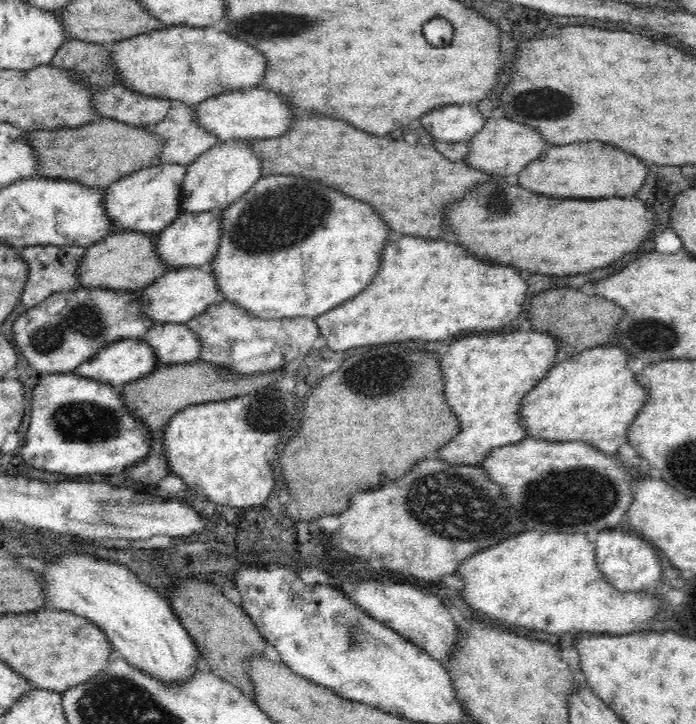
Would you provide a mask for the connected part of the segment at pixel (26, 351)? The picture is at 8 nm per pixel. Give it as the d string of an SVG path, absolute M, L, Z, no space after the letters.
M78 286L68 292L51 294L16 319L14 340L21 354L38 372L72 372L104 347L128 338L144 339L148 330L152 330L156 322L142 311L141 294L141 290L114 290L98 286Z

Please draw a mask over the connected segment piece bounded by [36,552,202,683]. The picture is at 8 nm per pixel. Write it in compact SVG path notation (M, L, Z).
M63 552L59 556L46 556L42 560L36 560L40 564L38 574L42 580L42 594L46 603L44 609L69 612L85 618L108 637L112 650L126 658L131 665L166 683L181 681L195 671L195 662L202 658L194 641L170 609L167 600L155 594L147 584L140 582L134 571L123 564L102 560L88 552Z

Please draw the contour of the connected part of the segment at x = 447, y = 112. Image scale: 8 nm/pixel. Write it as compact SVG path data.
M456 104L426 114L422 124L430 128L432 136L440 142L470 141L486 124L482 116L472 104Z

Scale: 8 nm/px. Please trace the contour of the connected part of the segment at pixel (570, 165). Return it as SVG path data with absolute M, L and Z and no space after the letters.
M574 142L570 146L552 146L544 154L544 158L532 162L520 174L520 182L524 188L540 192L544 196L564 198L630 196L640 192L646 178L648 168L640 158L604 142Z

